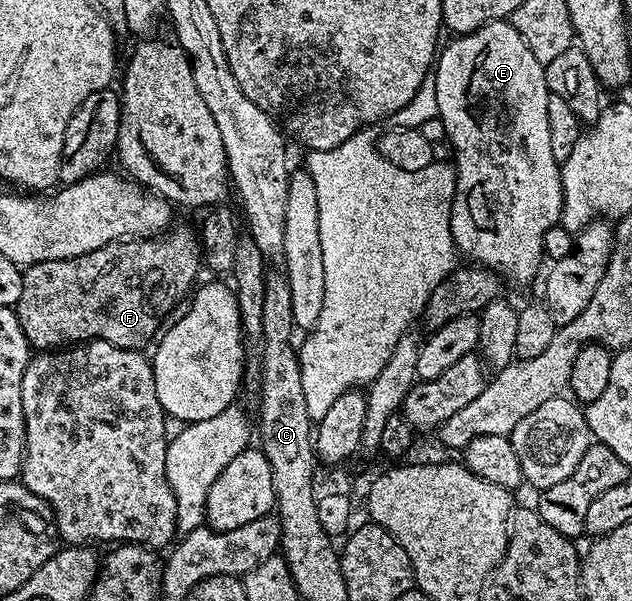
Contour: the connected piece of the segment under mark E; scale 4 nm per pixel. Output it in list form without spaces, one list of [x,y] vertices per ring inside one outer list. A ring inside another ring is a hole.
[[[502,19],[490,21],[477,31],[453,40],[445,47],[443,44],[435,60],[434,78],[438,97],[436,113],[445,126],[447,142],[456,150],[456,192],[450,217],[456,250],[468,258],[465,260],[490,268],[505,280],[528,283],[541,274],[540,262],[546,259],[546,229],[557,226],[563,213],[561,164],[554,161],[550,149],[550,92],[544,76],[545,64],[530,53],[530,45],[526,45],[518,29]]]

